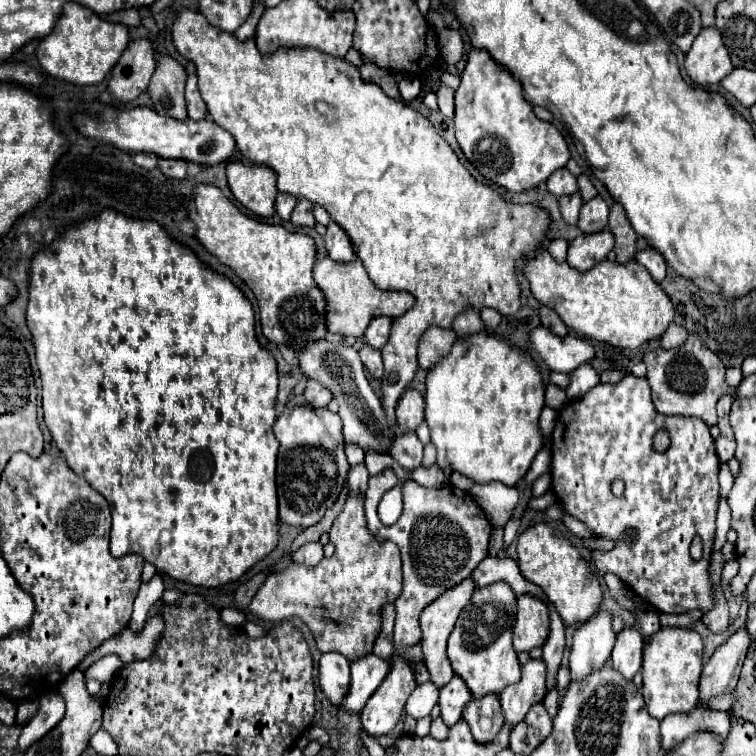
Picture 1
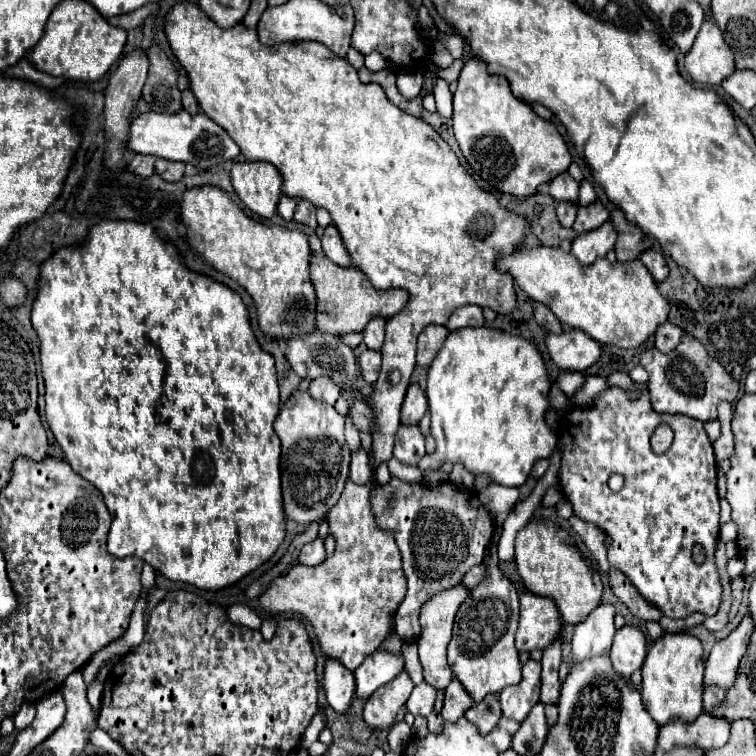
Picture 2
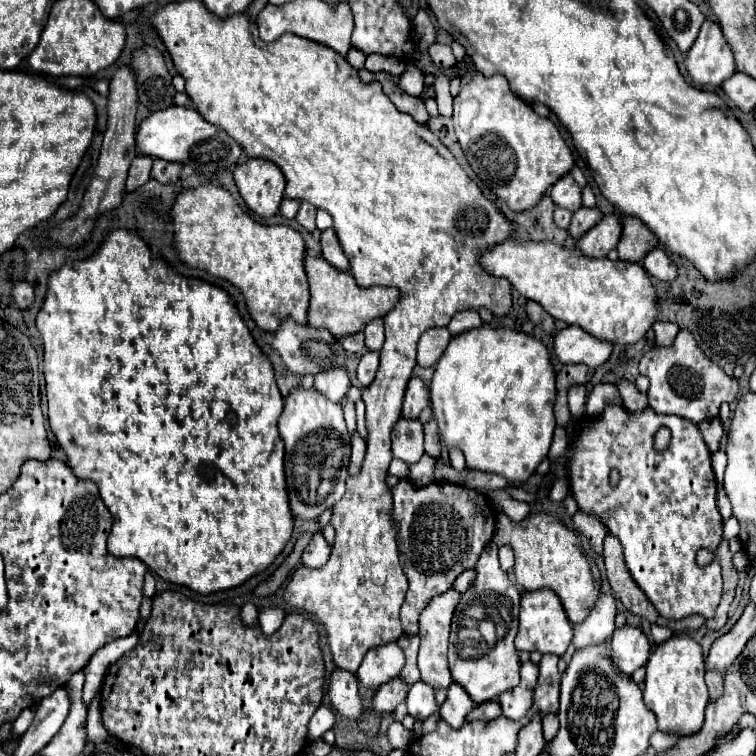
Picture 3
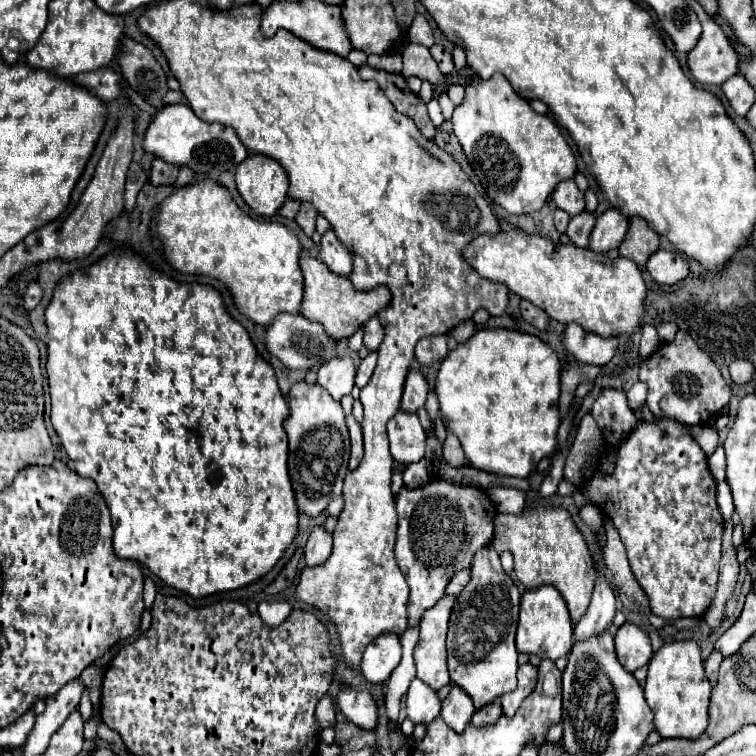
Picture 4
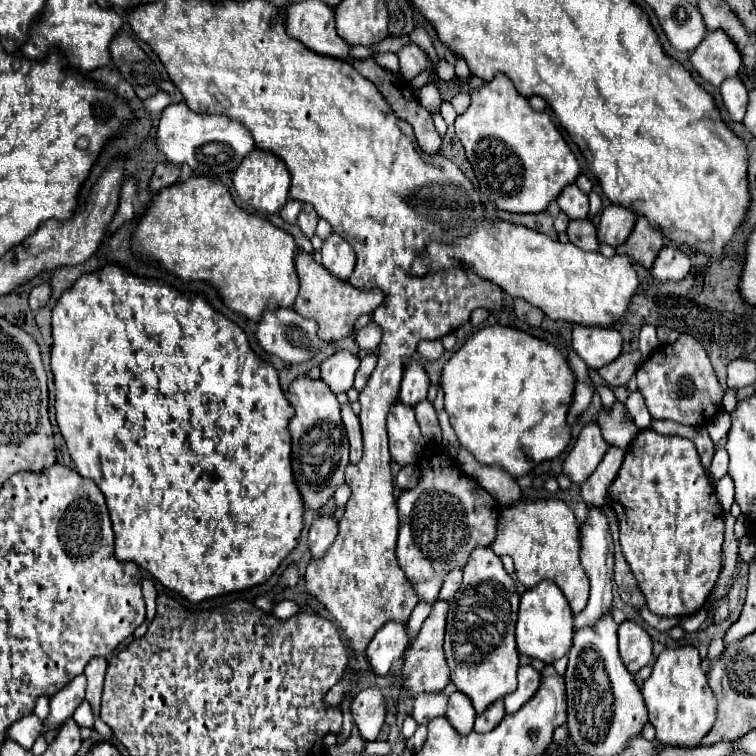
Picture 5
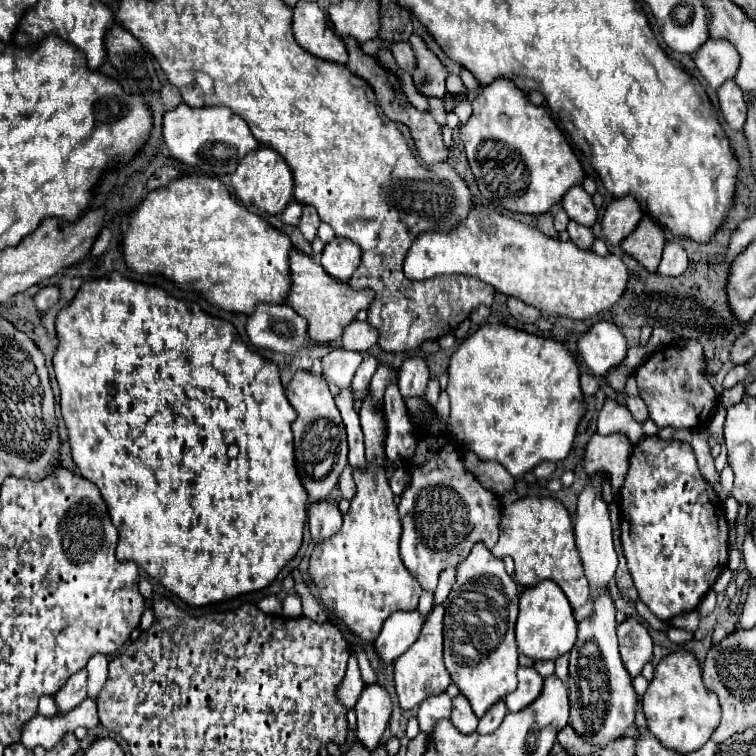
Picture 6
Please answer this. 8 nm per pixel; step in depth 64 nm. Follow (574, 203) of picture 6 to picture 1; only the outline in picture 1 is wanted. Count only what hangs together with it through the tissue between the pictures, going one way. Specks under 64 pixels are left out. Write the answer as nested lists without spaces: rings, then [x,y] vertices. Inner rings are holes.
[[[566,168],[556,170],[556,172],[546,180],[546,188],[548,188],[548,192],[554,194],[554,196],[572,196],[574,192],[578,192],[576,178],[574,178]]]

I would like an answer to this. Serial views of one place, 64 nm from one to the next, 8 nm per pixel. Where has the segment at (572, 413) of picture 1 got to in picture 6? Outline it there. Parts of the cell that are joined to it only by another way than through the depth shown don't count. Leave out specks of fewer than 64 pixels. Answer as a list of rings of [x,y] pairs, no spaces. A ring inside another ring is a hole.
[[[652,436],[634,446],[630,470],[622,488],[620,528],[622,548],[632,582],[640,600],[658,620],[666,622],[678,614],[696,610],[700,600],[706,596],[728,564],[728,521],[722,501],[700,474],[690,444],[666,442],[658,436]]]

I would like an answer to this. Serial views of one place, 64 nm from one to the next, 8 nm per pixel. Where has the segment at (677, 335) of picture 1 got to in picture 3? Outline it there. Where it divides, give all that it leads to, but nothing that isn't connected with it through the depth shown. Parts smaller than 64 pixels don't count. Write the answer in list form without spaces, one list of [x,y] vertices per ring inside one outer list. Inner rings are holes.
[[[656,321],[652,326],[655,333],[655,344],[657,346],[670,346],[676,336],[676,324],[670,322]]]

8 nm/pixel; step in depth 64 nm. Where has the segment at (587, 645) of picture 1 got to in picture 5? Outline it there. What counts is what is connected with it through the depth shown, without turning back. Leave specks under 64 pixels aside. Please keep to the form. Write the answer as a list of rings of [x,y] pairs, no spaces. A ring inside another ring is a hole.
[[[588,506],[586,520],[580,526],[580,560],[590,578],[590,598],[580,616],[574,616],[574,626],[592,626],[596,620],[612,608],[612,574],[614,574],[614,542],[608,528],[608,518],[598,506]]]

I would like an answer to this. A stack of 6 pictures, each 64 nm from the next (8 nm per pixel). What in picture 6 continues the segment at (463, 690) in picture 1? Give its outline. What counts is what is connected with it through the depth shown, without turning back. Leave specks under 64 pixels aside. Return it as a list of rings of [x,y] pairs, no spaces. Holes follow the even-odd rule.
[[[458,694],[454,700],[452,700],[452,724],[462,732],[462,734],[472,734],[476,732],[476,726],[478,726],[478,718],[476,714],[472,712],[468,700],[464,698],[464,694]]]

